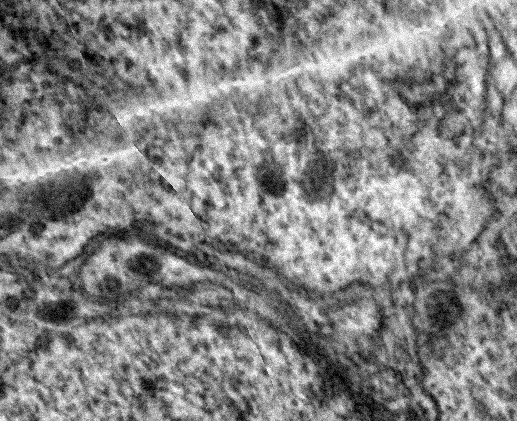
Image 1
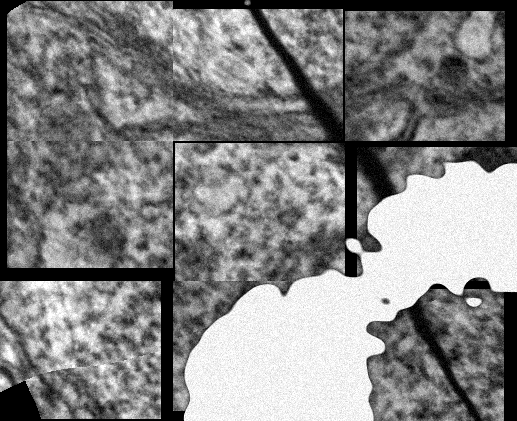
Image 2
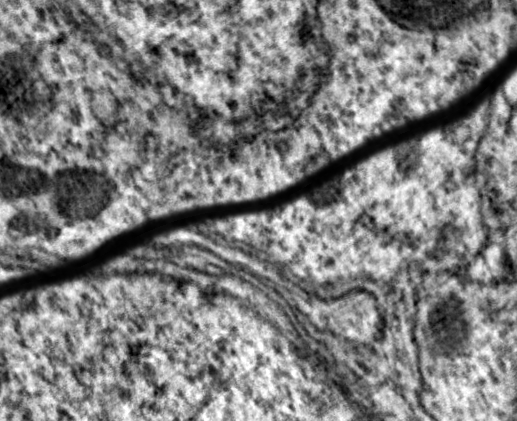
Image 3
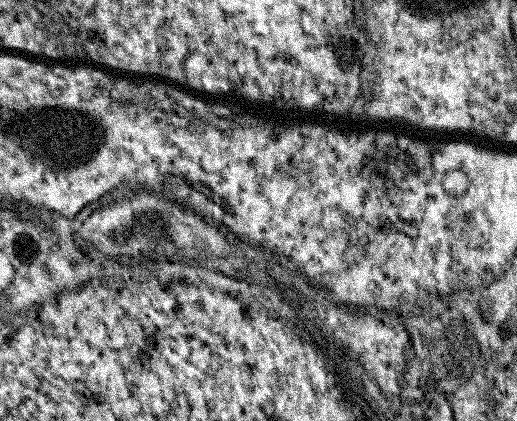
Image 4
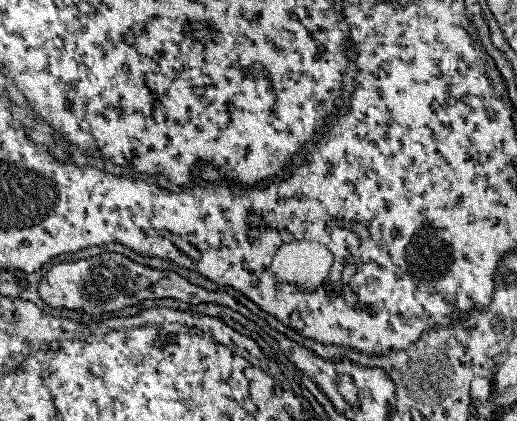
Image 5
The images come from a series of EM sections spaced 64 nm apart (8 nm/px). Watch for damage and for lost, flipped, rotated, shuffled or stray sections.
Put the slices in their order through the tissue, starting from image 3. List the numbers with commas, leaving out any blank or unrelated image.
3, 1, 4, 2, 5

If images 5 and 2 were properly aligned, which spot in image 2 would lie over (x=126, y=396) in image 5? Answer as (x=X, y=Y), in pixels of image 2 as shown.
(x=308, y=26)

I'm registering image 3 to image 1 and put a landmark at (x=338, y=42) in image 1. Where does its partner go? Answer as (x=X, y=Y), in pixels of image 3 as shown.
(x=386, y=79)

